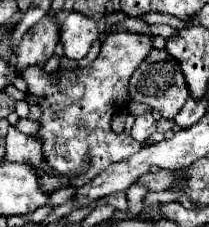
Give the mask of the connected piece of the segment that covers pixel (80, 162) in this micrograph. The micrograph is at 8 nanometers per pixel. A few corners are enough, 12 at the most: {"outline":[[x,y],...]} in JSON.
{"outline":[[114,30],[92,66],[22,80],[44,160],[84,186],[142,148],[112,132],[150,36]]}

